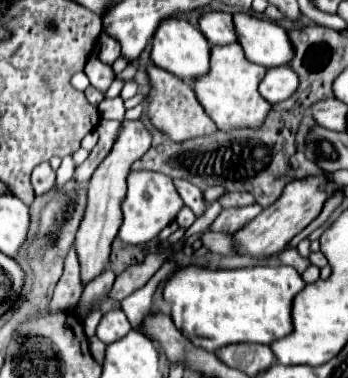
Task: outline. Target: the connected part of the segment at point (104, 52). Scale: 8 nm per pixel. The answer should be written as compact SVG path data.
M101 34L99 36L99 58L105 62L105 64L113 64L117 60L117 56L121 54L121 46L117 46L117 42L113 42L113 38L109 38L107 34Z

